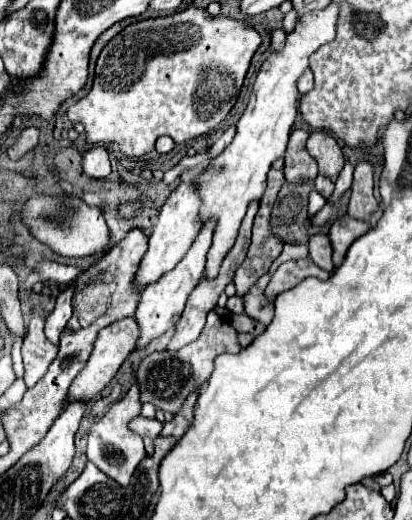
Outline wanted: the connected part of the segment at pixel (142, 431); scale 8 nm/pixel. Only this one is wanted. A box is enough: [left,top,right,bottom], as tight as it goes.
[131,417,161,455]

